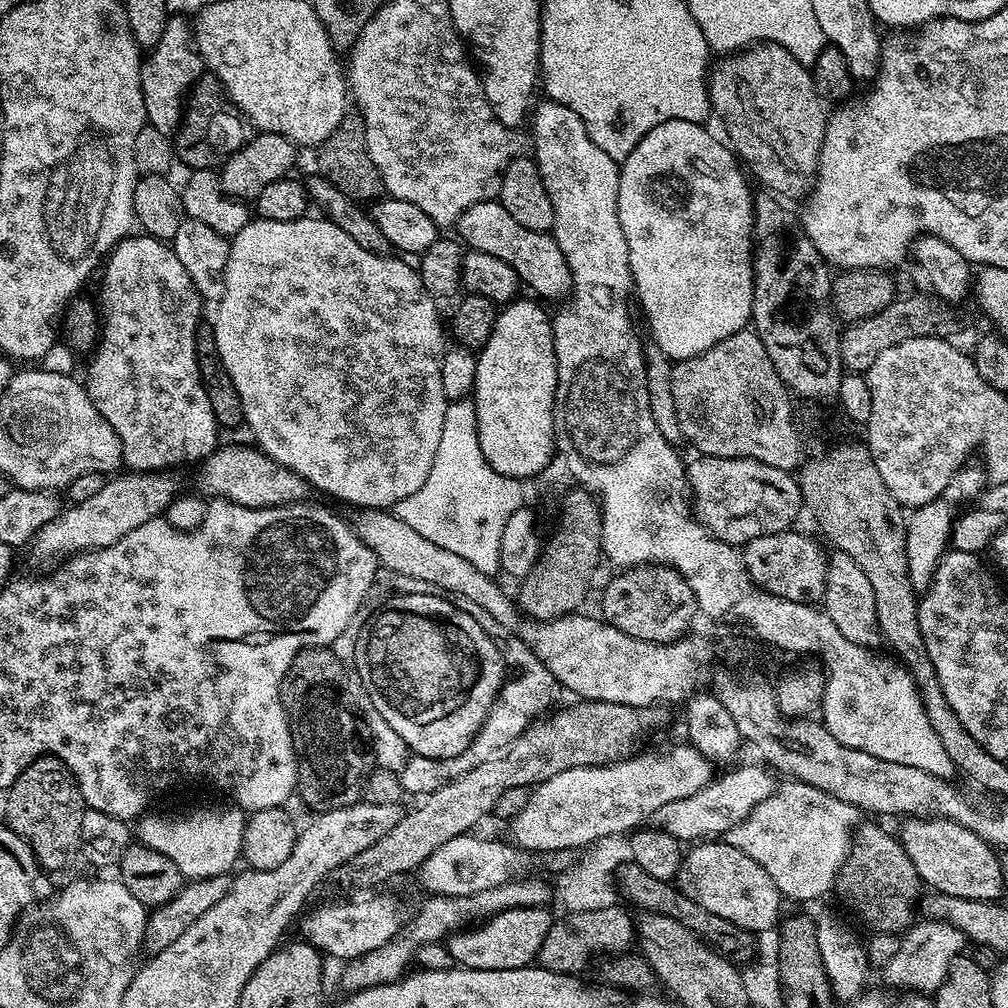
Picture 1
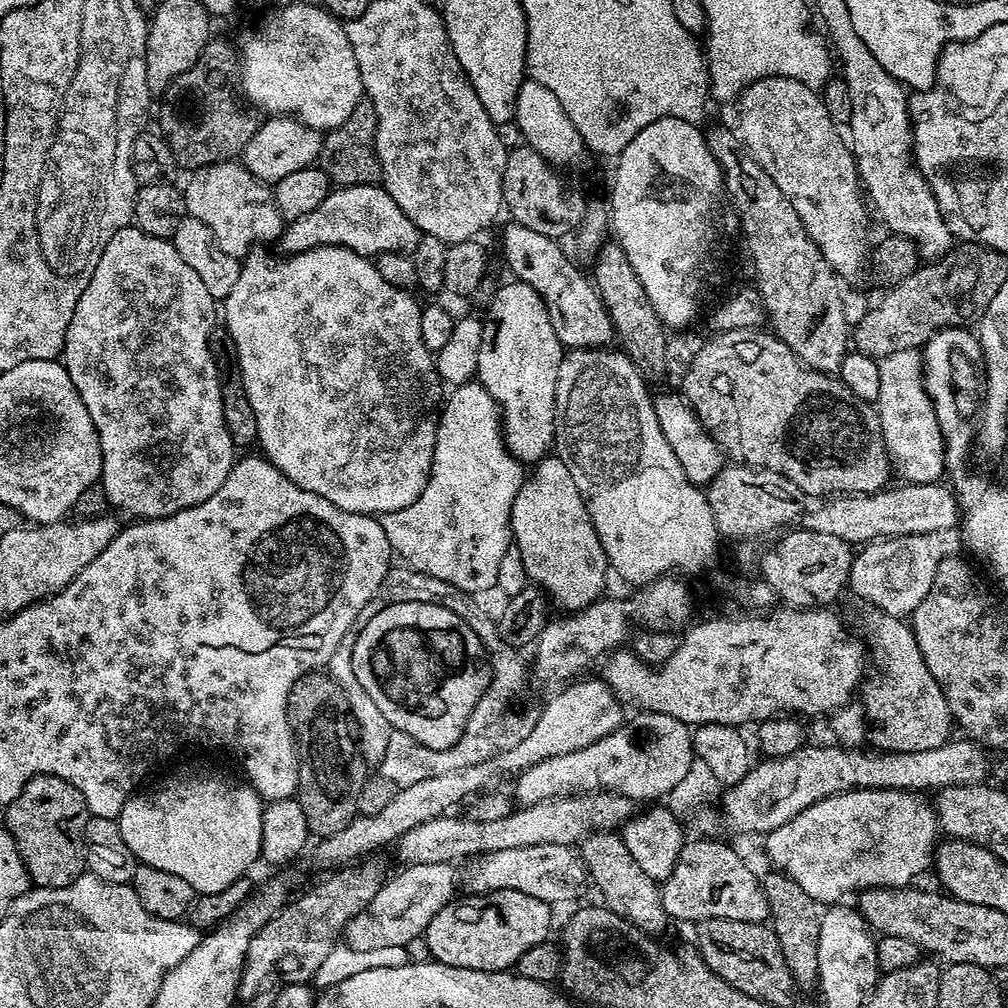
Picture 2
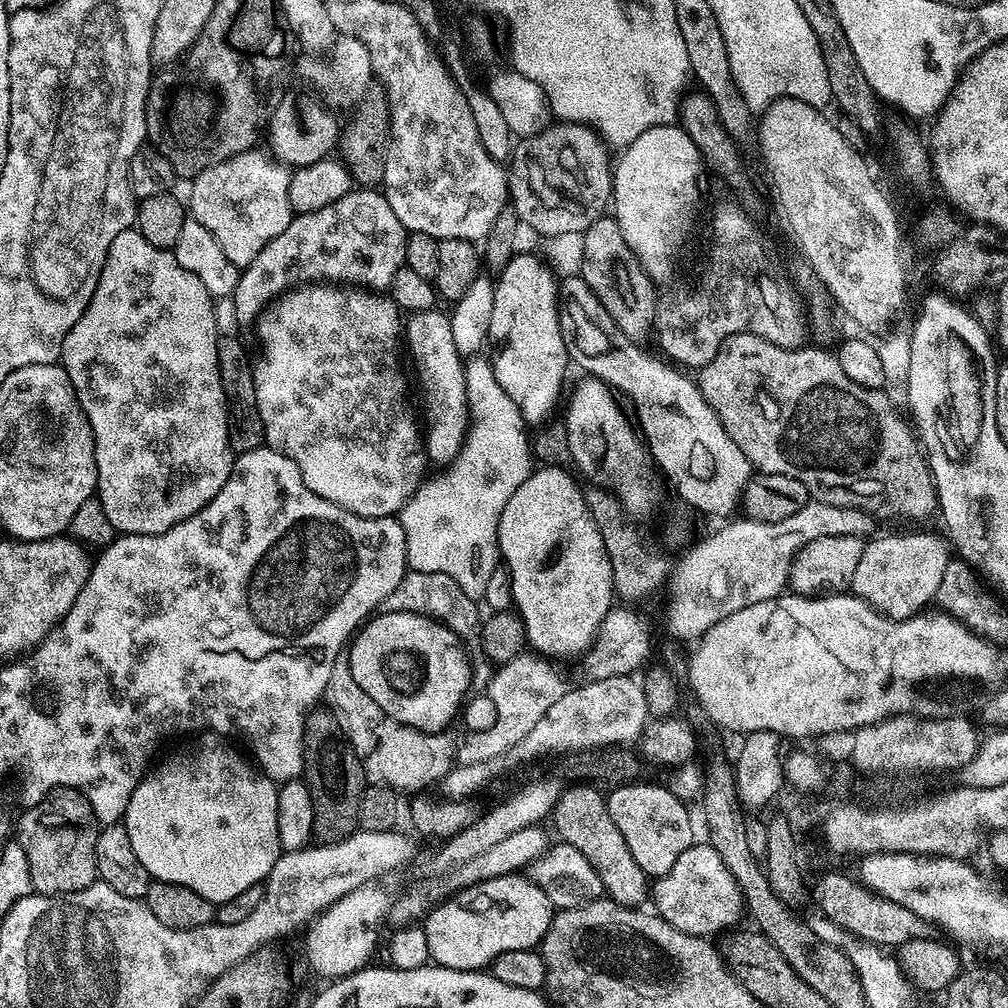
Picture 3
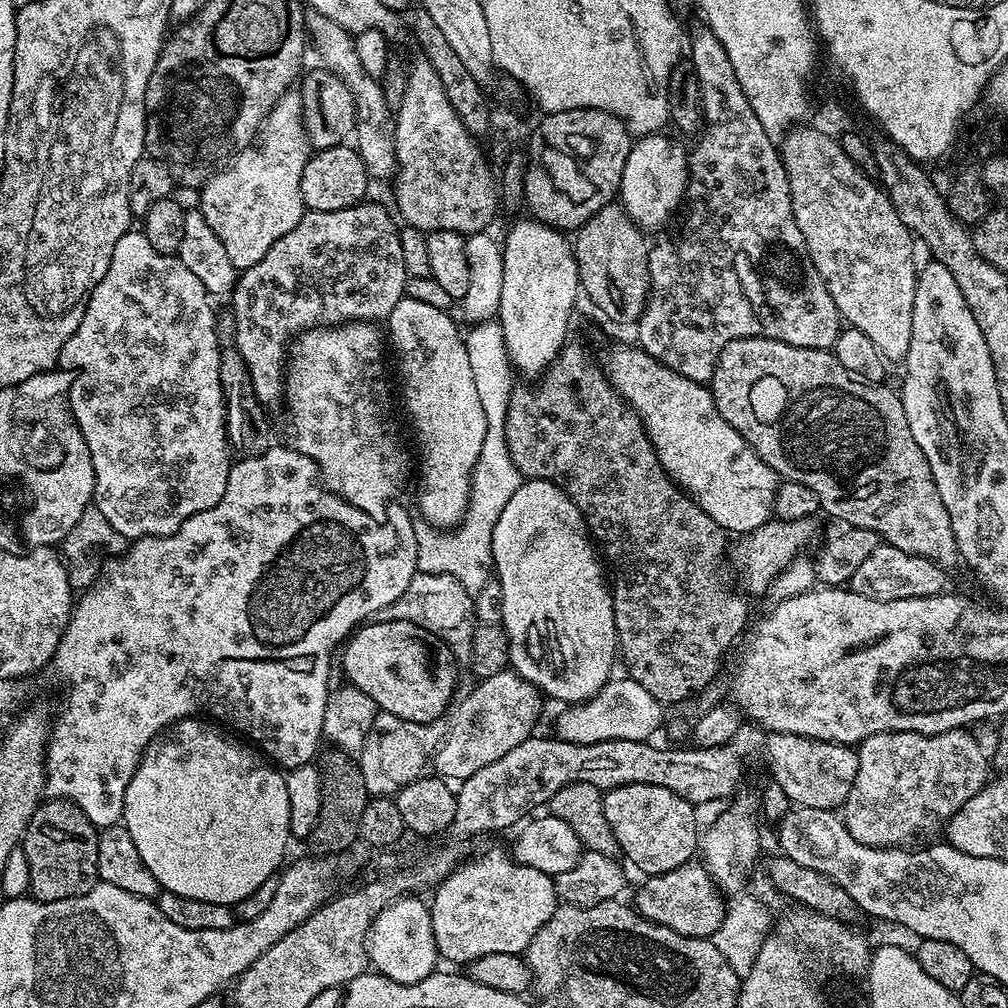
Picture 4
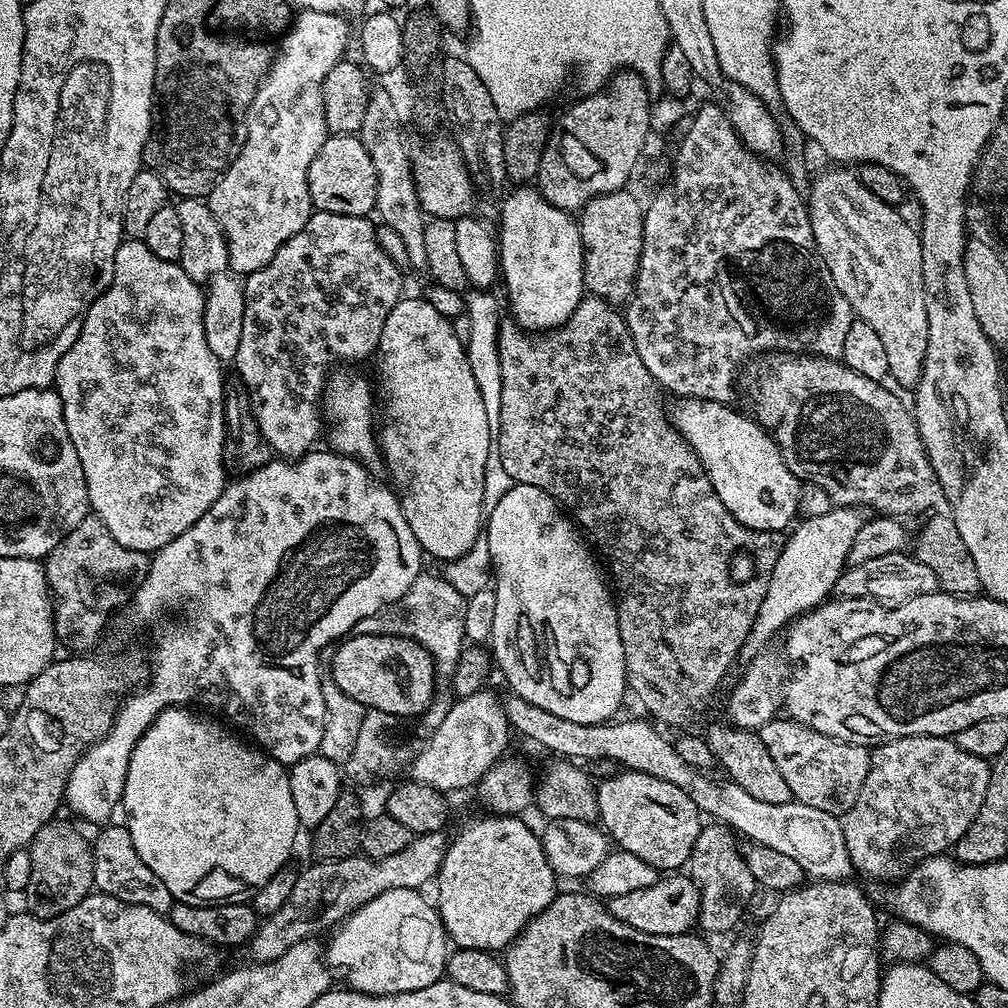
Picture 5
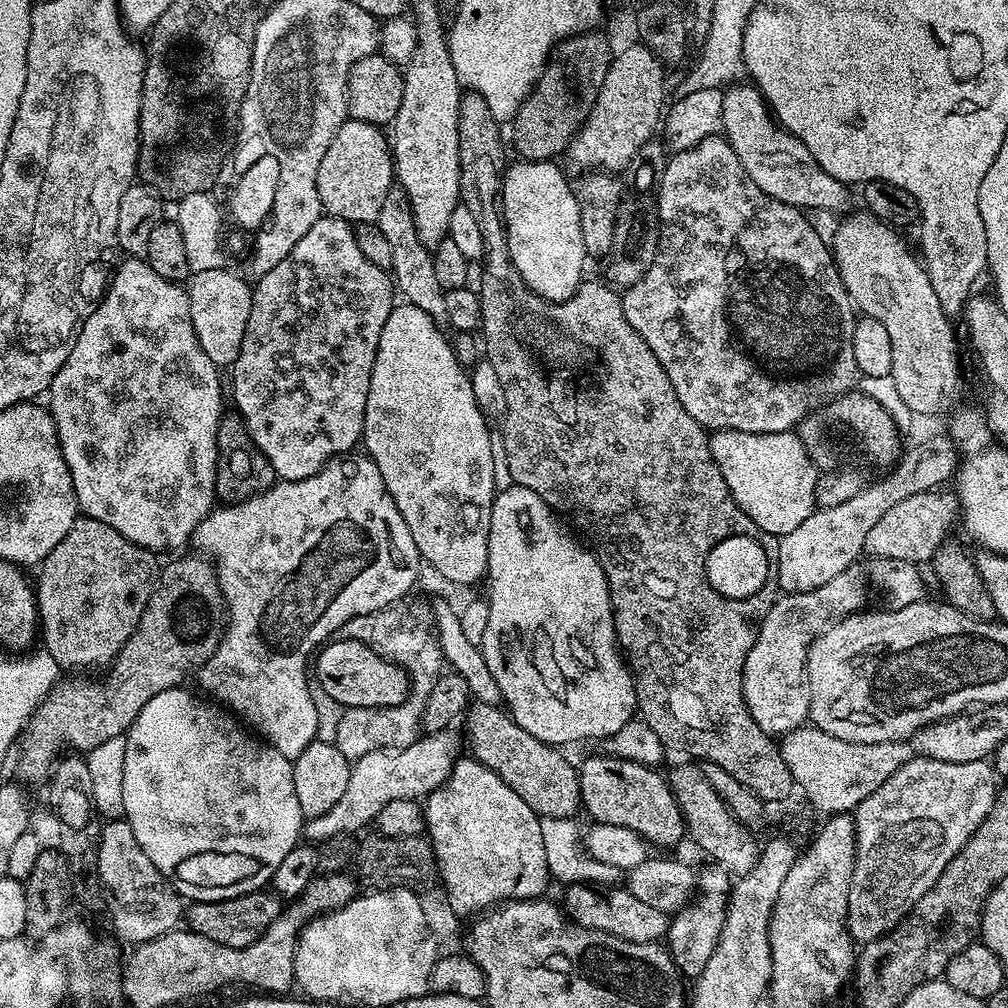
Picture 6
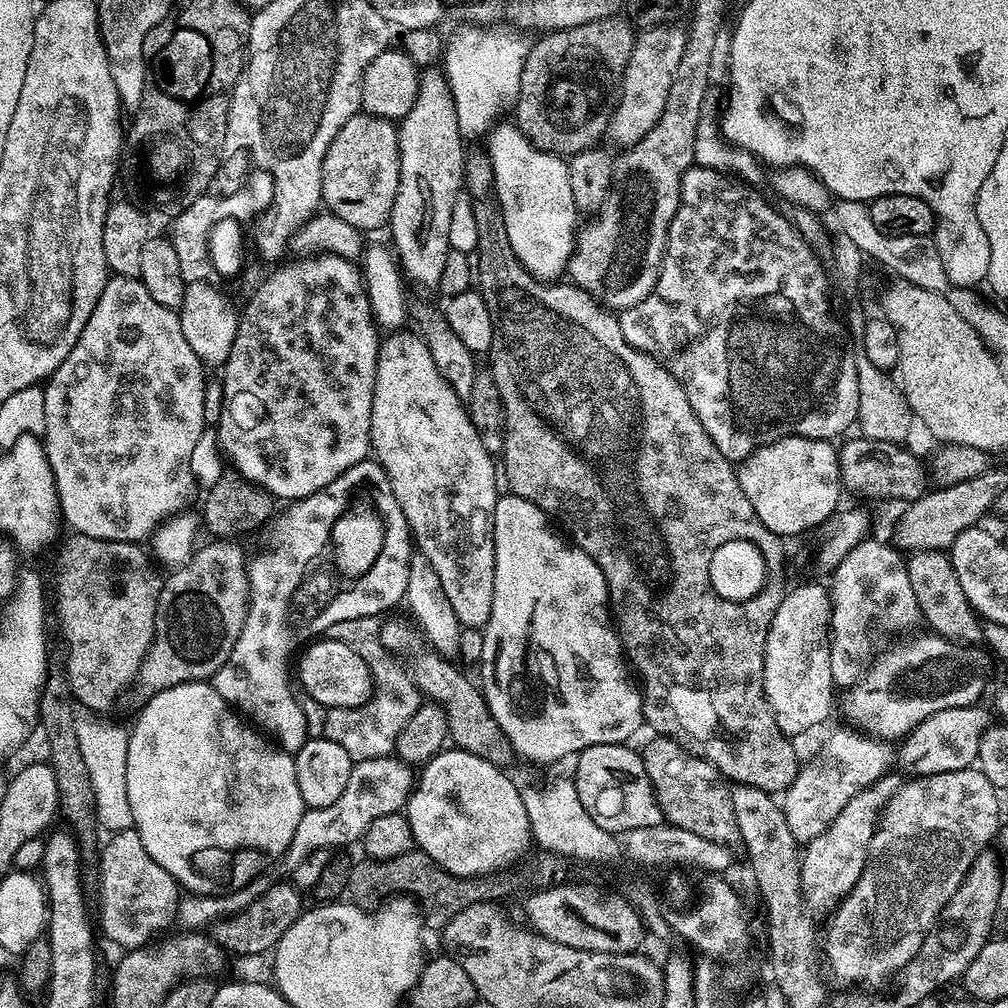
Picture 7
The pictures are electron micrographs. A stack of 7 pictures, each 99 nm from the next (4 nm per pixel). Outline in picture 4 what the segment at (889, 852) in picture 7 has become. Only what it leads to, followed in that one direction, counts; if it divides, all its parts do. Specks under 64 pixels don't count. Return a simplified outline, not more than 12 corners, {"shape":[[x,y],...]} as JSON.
{"shape":[[971,731],[883,732],[856,748],[842,819],[895,848],[989,783]]}

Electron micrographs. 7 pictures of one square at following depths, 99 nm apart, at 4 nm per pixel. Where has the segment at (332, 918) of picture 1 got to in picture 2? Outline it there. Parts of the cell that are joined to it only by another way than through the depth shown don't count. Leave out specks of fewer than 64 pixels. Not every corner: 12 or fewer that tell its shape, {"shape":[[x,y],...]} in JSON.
{"shape":[[405,865],[342,933],[356,951],[405,946],[456,892],[455,867]]}

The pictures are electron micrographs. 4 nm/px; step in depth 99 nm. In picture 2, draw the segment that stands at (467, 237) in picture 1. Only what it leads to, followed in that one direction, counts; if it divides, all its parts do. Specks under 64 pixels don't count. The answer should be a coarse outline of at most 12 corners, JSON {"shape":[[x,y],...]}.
{"shape":[[508,222],[500,248],[565,349],[611,345],[596,285],[553,237]]}

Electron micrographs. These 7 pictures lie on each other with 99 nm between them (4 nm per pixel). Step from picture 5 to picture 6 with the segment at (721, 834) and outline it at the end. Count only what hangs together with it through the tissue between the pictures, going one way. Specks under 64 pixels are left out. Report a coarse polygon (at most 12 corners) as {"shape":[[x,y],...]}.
{"shape":[[700,868],[698,891],[669,919],[684,978],[702,974],[726,922],[733,881]]}

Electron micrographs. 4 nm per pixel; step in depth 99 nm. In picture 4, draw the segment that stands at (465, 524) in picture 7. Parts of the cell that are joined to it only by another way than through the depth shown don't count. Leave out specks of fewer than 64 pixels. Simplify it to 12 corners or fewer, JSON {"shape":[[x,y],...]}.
{"shape":[[405,295],[386,321],[420,512],[464,519],[486,438],[468,346]]}

